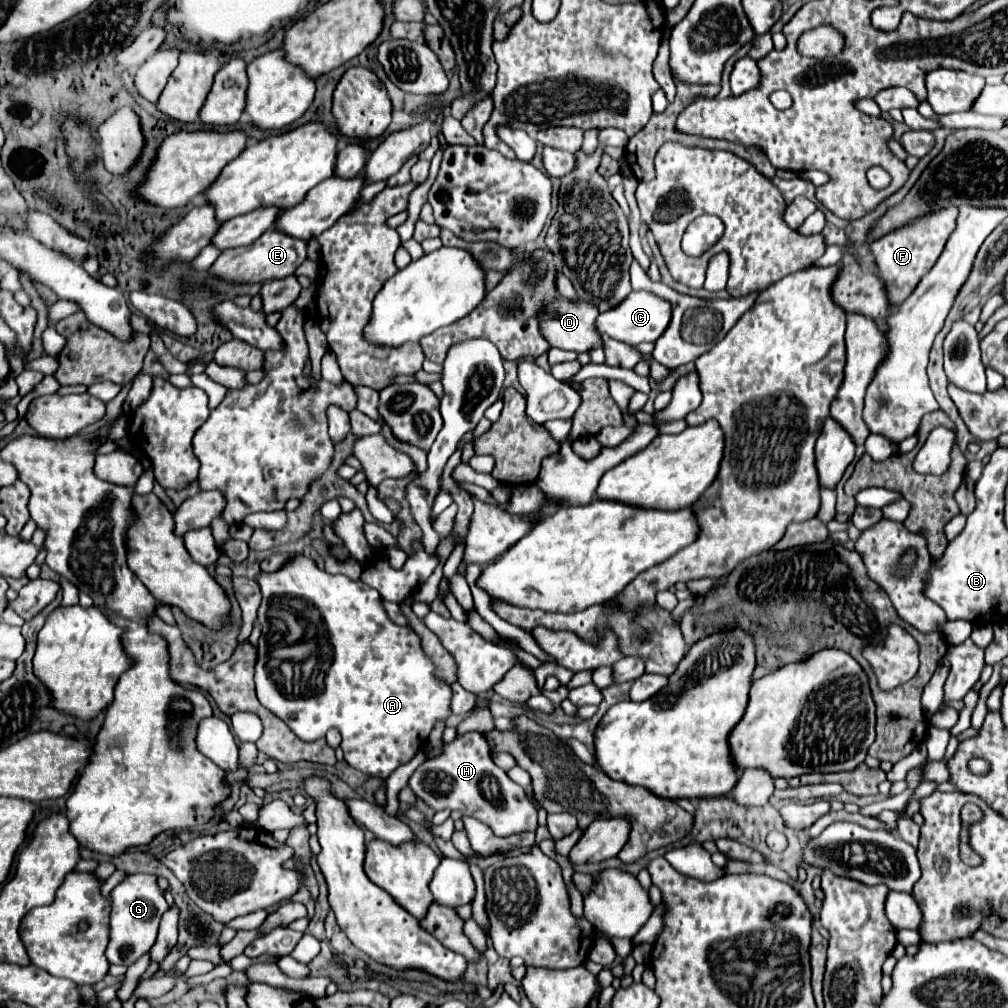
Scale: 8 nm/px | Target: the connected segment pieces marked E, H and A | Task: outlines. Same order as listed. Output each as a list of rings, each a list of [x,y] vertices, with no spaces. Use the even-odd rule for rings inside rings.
[[[270,228],[262,238],[252,242],[250,246],[238,246],[234,250],[224,250],[220,258],[210,268],[212,276],[230,280],[230,282],[266,282],[274,278],[292,276],[294,270],[306,260],[308,242],[300,238],[292,238],[278,228]]]
[[[468,732],[450,744],[444,744],[444,754],[426,760],[410,778],[410,788],[434,810],[460,810],[464,816],[486,824],[494,836],[512,836],[538,828],[538,810],[530,804],[522,786],[514,784],[492,758],[488,742],[480,732]]]
[[[294,554],[278,572],[260,574],[258,584],[262,588],[262,604],[258,608],[262,636],[258,640],[254,682],[260,704],[284,720],[304,742],[324,738],[330,728],[340,730],[344,760],[362,774],[386,780],[398,766],[414,758],[426,744],[434,724],[446,722],[452,714],[452,688],[436,678],[436,664],[424,654],[420,636],[410,628],[400,628],[388,618],[382,598],[374,588],[360,580],[354,582],[346,576],[332,576],[302,554]],[[300,642],[312,642],[314,650],[300,662],[302,674],[298,678],[284,678],[278,670],[280,662],[270,658],[272,650],[296,646]]]

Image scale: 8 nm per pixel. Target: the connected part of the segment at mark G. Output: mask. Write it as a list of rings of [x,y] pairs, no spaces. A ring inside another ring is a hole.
[[[128,874],[112,892],[110,892],[110,942],[108,942],[108,962],[110,964],[122,964],[130,966],[140,956],[144,956],[158,932],[158,922],[162,914],[168,910],[168,904],[162,896],[162,890],[158,888],[158,876],[156,874]]]

